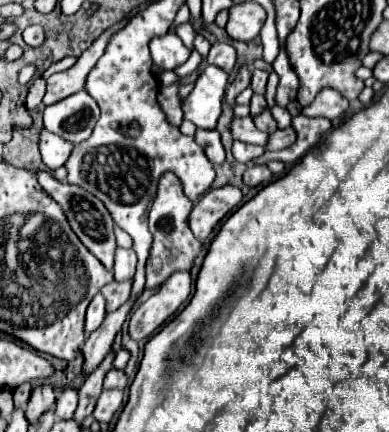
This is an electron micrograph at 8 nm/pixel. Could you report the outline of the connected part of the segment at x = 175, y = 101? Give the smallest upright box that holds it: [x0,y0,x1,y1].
[158,72,198,126]

